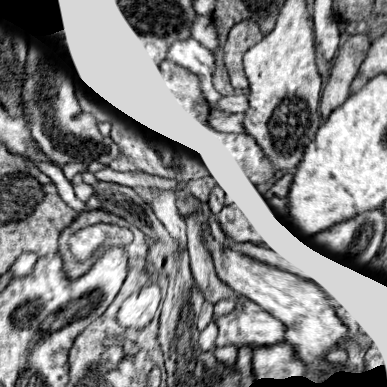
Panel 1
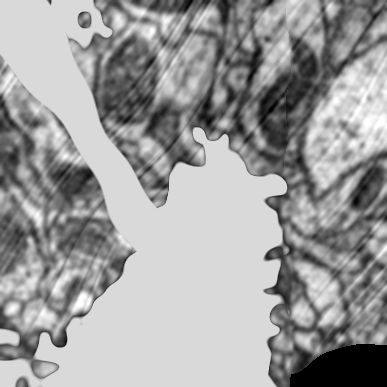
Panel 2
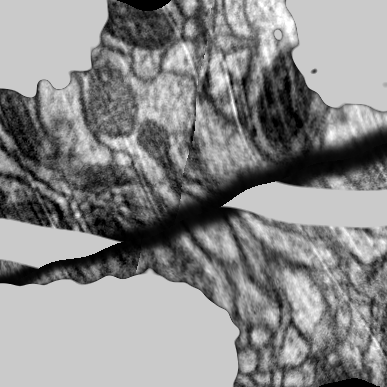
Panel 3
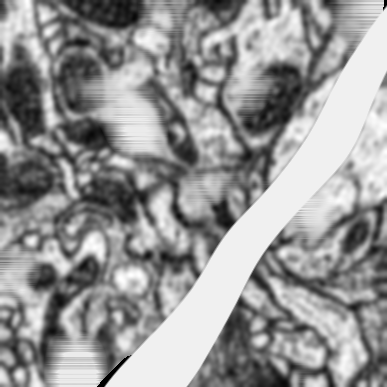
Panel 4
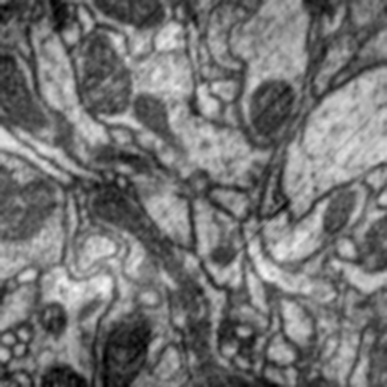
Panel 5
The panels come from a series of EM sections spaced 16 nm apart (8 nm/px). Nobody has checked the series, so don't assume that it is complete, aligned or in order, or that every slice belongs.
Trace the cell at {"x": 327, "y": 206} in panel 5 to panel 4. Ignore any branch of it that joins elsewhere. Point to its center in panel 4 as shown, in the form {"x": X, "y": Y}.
{"x": 350, "y": 242}

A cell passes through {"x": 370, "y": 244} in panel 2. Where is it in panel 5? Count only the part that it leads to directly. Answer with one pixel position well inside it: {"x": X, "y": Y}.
{"x": 353, "y": 274}

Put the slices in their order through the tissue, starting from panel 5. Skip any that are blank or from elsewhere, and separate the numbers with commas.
5, 3, 2, 1, 4

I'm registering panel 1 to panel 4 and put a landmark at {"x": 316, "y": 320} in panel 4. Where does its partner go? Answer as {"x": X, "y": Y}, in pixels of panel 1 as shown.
{"x": 254, "y": 289}

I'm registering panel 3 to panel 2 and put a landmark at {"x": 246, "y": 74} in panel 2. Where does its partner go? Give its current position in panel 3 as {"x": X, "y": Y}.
{"x": 243, "y": 58}

